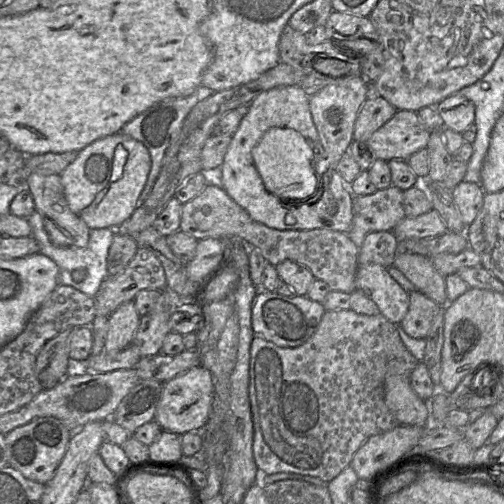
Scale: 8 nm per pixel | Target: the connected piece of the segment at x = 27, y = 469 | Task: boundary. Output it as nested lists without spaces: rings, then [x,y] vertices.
[[[50,416],[35,418],[5,434],[10,466],[20,471],[26,478],[45,484],[53,477],[70,439],[71,430],[60,420]]]

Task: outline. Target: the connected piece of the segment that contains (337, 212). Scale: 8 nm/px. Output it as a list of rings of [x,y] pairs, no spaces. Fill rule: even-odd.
[[[280,86],[262,92],[250,103],[249,111],[244,115],[236,132],[232,135],[221,168],[218,170],[218,184],[250,217],[277,230],[313,230],[329,229],[348,234],[352,227],[352,199],[350,185],[344,183],[335,165],[327,162],[325,150],[320,141],[310,111],[310,97],[299,86]],[[273,127],[291,128],[305,137],[314,151],[314,168],[318,172],[318,151],[323,150],[321,178],[317,183],[322,193],[313,202],[294,199],[289,202],[270,193],[262,180],[253,160],[252,150]]]

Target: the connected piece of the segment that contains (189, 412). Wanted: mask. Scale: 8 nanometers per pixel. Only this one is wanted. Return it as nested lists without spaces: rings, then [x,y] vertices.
[[[202,366],[193,367],[164,382],[154,420],[162,430],[178,435],[183,435],[190,431],[200,432],[210,418],[213,399],[214,384],[211,373]]]

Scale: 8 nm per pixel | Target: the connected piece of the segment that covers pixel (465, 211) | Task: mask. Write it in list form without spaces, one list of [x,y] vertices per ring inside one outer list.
[[[461,181],[451,194],[464,224],[469,226],[483,207],[484,189],[481,184]]]

